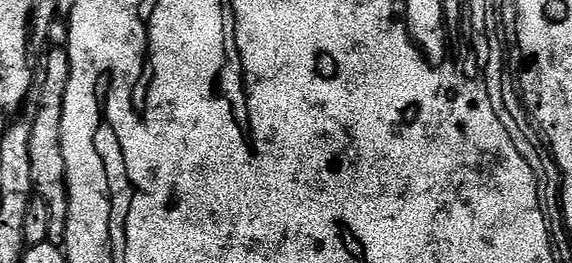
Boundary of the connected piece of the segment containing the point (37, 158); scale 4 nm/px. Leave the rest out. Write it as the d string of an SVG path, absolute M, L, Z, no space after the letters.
M63 46L47 52L48 60L44 63L44 80L39 80L40 104L36 107L36 119L31 120L30 133L30 177L35 198L46 201L48 212L52 218L52 231L63 232L68 221L68 178L66 177L66 161L62 157L62 137L60 122L64 112L66 85L70 77L70 61L68 52Z

